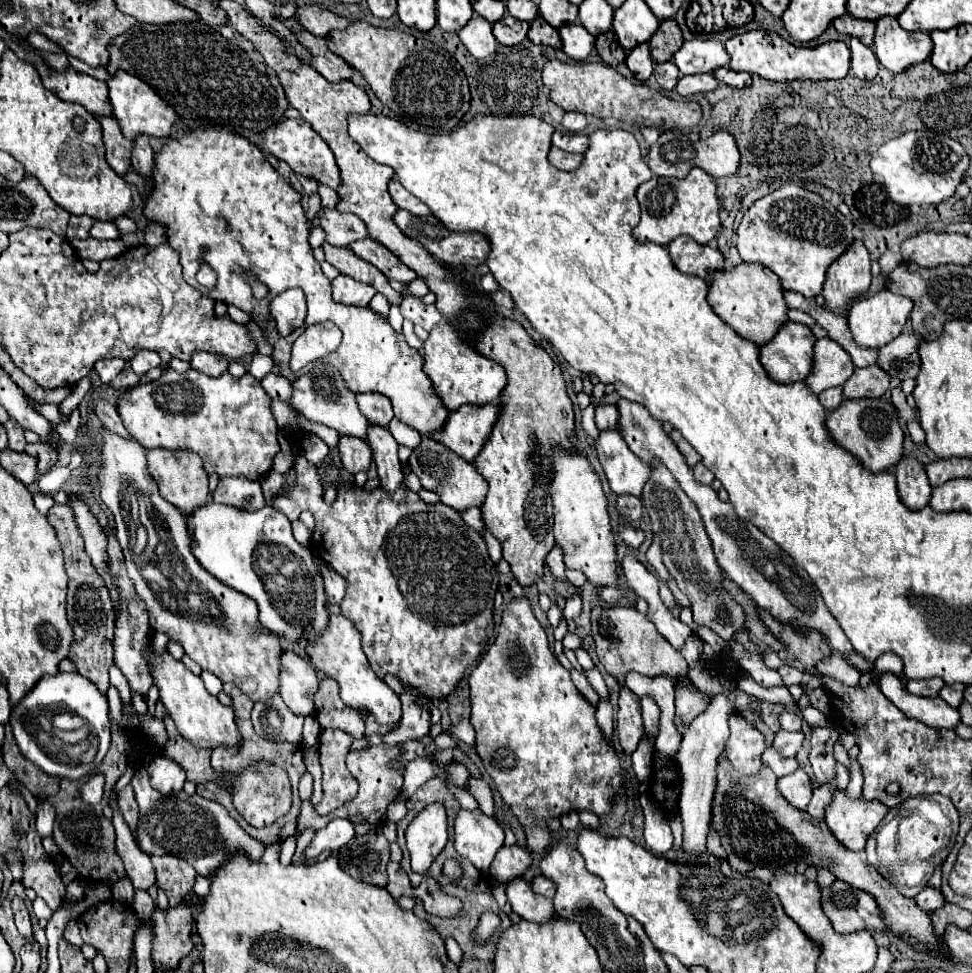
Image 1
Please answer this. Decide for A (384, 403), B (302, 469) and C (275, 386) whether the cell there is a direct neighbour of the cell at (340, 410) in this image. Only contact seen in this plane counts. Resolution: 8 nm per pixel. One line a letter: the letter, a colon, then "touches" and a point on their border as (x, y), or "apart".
A: touches (360, 410)
B: apart
C: touches (290, 391)

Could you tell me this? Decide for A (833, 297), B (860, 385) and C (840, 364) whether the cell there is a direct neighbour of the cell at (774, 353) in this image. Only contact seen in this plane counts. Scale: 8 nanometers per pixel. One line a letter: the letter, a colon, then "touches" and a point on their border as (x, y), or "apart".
A: apart
B: apart
C: touches (812, 361)

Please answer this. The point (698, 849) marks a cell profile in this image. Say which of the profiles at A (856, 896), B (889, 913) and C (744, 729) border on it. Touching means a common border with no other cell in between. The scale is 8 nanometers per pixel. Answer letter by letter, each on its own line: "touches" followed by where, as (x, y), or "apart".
A: apart
B: touches (715, 788)
C: touches (728, 729)

